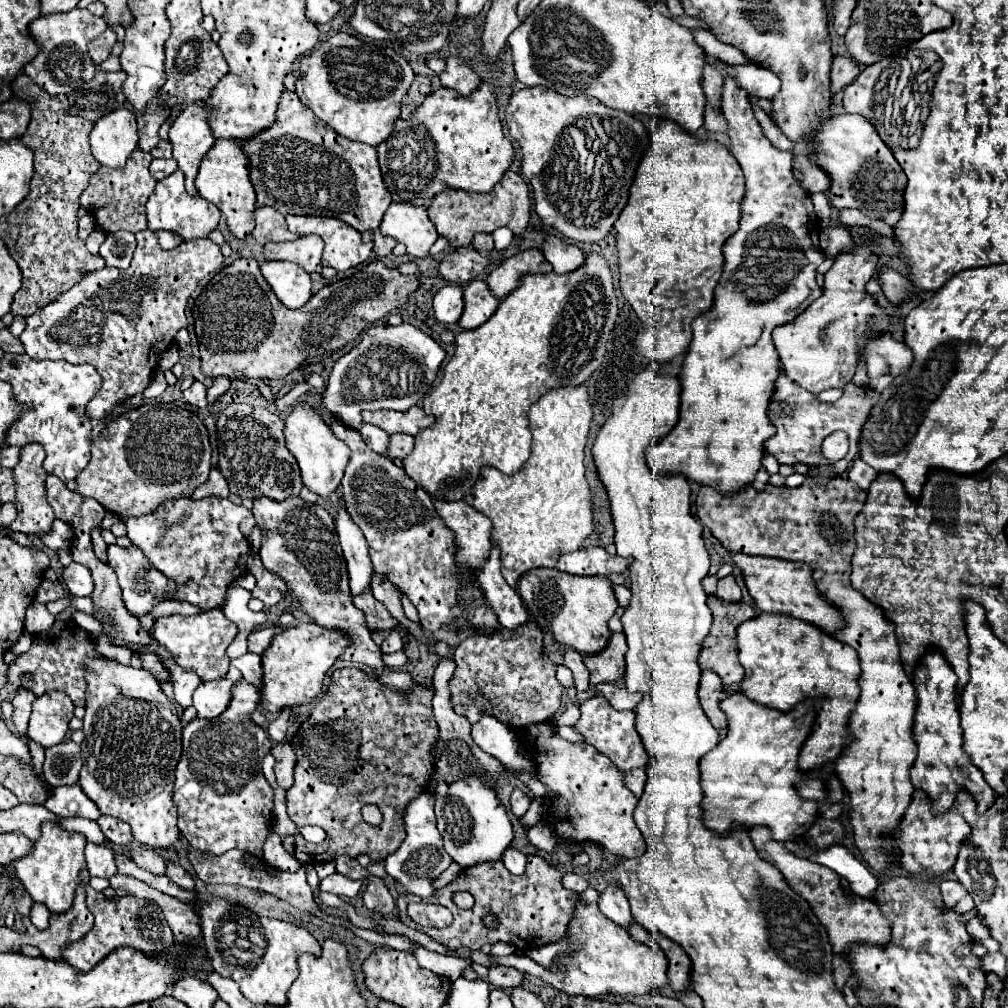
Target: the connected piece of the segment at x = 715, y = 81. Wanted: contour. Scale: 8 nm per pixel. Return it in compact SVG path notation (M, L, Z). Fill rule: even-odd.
M706 64L704 66L704 94L716 112L720 112L720 90L722 90L722 78L718 76L718 72L714 72Z

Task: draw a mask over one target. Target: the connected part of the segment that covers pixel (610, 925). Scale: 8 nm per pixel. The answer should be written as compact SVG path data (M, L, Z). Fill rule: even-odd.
M588 888L580 894L576 904L574 918L568 924L568 934L572 940L572 956L564 958L566 970L550 972L531 960L528 956L493 956L491 967L514 967L519 971L542 978L544 982L552 984L556 990L566 992L570 996L582 994L590 998L600 998L606 994L612 996L644 996L654 994L656 988L664 988L668 984L666 968L668 960L658 948L650 948L646 944L638 944L624 928L614 924L608 916L604 916L598 908L600 892L596 888Z

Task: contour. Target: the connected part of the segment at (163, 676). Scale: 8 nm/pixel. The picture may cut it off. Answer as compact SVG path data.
M142 652L142 654L140 654L140 658L142 658L142 668L150 670L150 672L160 680L160 682L168 680L168 670L166 670L166 666L158 660L158 656L156 656L156 654Z

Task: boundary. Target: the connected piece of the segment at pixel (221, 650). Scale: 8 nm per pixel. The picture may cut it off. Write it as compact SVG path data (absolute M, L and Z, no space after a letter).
M214 608L214 610L206 610L194 616L166 616L166 618L158 618L158 622L154 624L152 636L170 650L170 654L174 656L174 660L182 666L188 668L192 672L196 672L202 680L216 680L226 676L228 666L230 666L230 658L226 654L228 644L236 638L238 628L234 622L230 622L222 608Z

